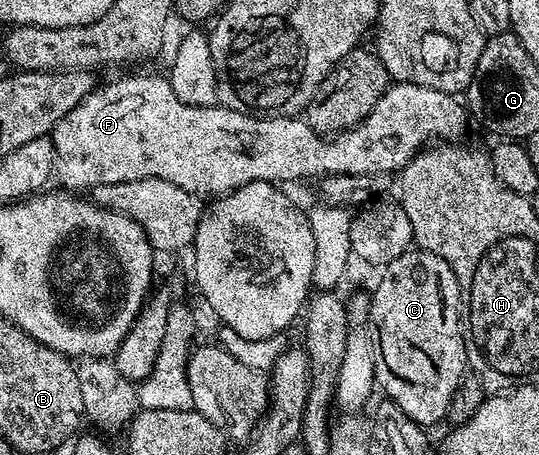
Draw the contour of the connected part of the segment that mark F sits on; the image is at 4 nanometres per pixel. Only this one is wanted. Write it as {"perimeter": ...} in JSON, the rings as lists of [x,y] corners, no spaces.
{"perimeter":[[[133,75],[130,79],[117,79],[105,88],[94,89],[51,132],[57,149],[56,174],[69,189],[92,189],[98,183],[126,183],[140,179],[162,179],[187,189],[198,197],[228,195],[255,181],[286,185],[292,179],[305,179],[308,175],[369,175],[373,171],[400,172],[426,145],[434,141],[457,141],[465,131],[469,119],[465,116],[462,100],[435,89],[414,83],[394,82],[385,90],[375,109],[357,127],[326,138],[311,130],[301,117],[266,119],[259,115],[244,115],[230,107],[196,107],[175,97],[168,78],[157,75]]]}

